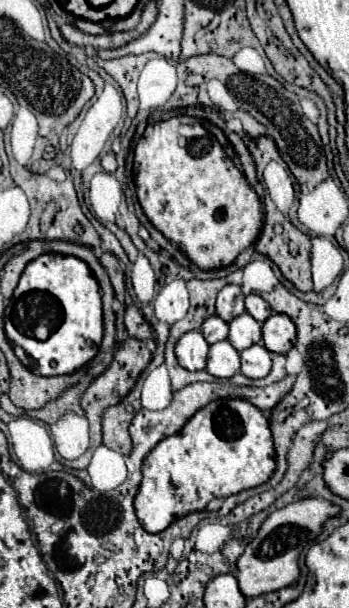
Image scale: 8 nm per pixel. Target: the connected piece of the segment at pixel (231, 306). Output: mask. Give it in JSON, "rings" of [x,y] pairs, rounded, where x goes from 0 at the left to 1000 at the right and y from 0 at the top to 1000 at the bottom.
{"rings":[[[648,469],[630,482],[625,482],[625,495],[619,495],[619,518],[630,525],[642,525],[648,531],[659,531],[670,521],[693,518],[705,512],[699,505],[699,482],[682,469]]]}

